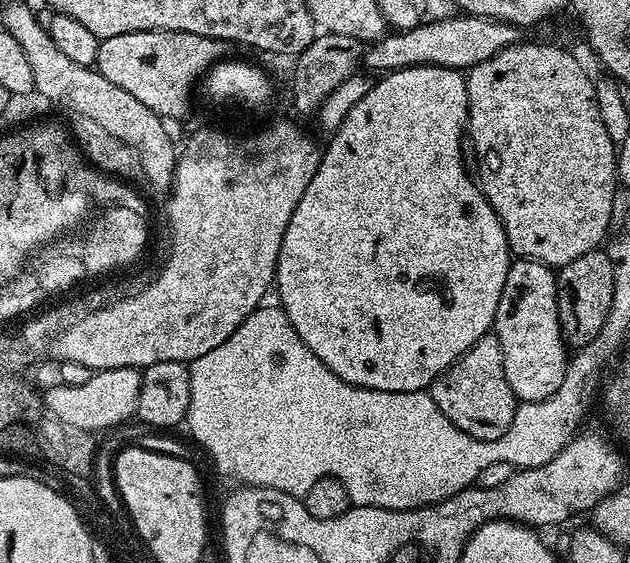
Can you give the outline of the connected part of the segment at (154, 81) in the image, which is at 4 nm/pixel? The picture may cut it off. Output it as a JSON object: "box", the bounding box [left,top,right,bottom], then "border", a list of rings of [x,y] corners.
{"box":[95,30,233,120],"border":[[[143,30],[103,39],[98,48],[95,69],[110,84],[130,92],[134,100],[146,104],[165,120],[184,118],[192,106],[192,85],[199,83],[217,62],[225,61],[233,43],[177,30]]]}

